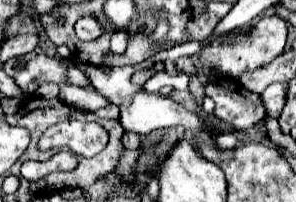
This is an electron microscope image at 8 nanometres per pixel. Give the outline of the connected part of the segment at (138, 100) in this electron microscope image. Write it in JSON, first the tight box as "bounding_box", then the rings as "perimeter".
{"bounding_box":[56,42,204,149],"perimeter":[[[187,42],[170,50],[159,52],[144,60],[144,62],[134,64],[134,66],[94,66],[94,64],[84,64],[84,62],[74,60],[74,58],[62,58],[62,56],[56,56],[56,58],[62,60],[62,62],[72,60],[76,64],[76,68],[80,68],[86,74],[94,92],[98,92],[110,104],[116,104],[120,108],[120,124],[124,128],[123,146],[125,149],[136,149],[140,146],[140,136],[146,136],[146,134],[150,134],[152,130],[158,130],[158,128],[184,126],[184,130],[188,130],[188,134],[198,134],[198,132],[204,130],[204,122],[194,112],[188,112],[184,106],[180,106],[172,96],[164,96],[160,92],[148,92],[142,86],[136,86],[136,84],[130,82],[130,76],[134,76],[136,72],[153,65],[154,61],[164,62],[167,59],[176,60],[184,55],[194,55],[200,52],[201,47],[200,42]]]}

